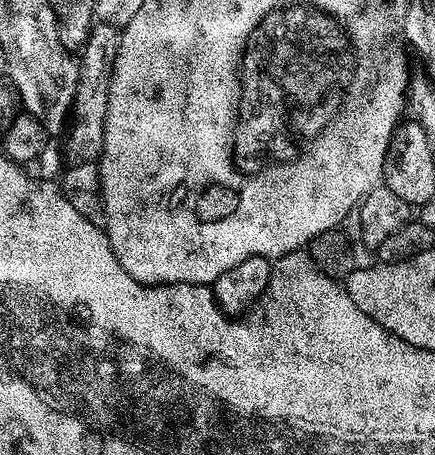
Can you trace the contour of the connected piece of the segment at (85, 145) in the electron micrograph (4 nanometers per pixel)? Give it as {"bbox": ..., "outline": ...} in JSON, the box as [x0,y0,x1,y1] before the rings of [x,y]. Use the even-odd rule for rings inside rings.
{"bbox":[68,23,120,162],"outline":[[[93,23],[92,32],[88,35],[79,57],[80,81],[76,87],[76,102],[72,120],[73,138],[68,144],[68,152],[76,162],[99,161],[105,142],[101,128],[103,128],[104,108],[107,97],[105,89],[108,88],[108,79],[112,76],[112,67],[116,51],[120,45],[120,32],[113,24]]]}

